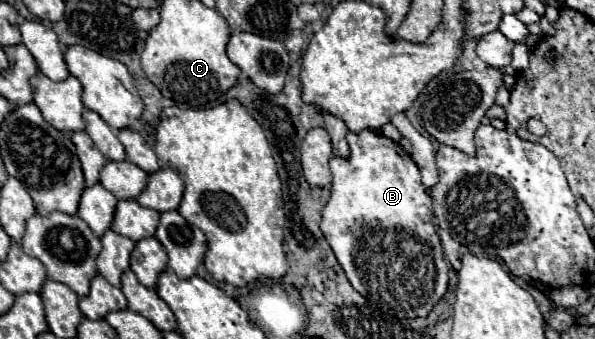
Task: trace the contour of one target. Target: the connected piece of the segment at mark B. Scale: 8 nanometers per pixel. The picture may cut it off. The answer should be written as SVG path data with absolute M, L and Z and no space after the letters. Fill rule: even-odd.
M376 131L348 133L350 155L330 159L332 193L322 211L322 233L330 243L336 259L348 275L352 287L380 309L398 319L426 317L448 287L448 265L442 253L436 227L432 225L432 199L420 181L420 169L414 159L392 139Z

